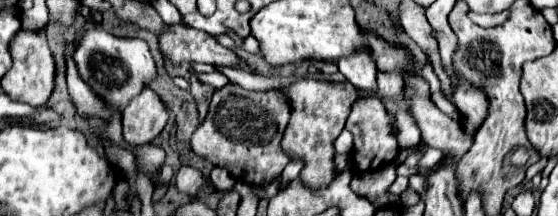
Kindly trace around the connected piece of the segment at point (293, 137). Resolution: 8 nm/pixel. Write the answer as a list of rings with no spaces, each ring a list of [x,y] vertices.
[[[301,80],[283,92],[289,92],[293,100],[291,120],[285,130],[283,138],[283,150],[293,160],[305,160],[305,168],[301,172],[301,178],[309,182],[309,186],[327,186],[335,178],[335,164],[333,164],[333,140],[337,134],[345,128],[345,118],[349,116],[349,110],[353,102],[361,98],[377,98],[383,100],[381,94],[375,90],[369,94],[369,90],[357,90],[351,82],[317,82],[317,80]]]

